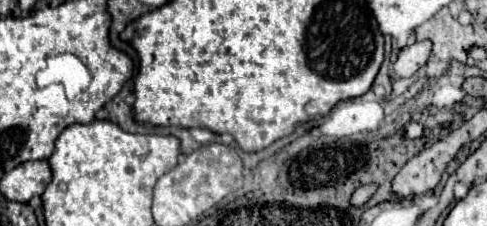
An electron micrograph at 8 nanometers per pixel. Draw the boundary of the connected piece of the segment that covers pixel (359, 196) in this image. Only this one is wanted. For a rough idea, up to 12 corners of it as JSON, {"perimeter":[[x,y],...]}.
{"perimeter":[[376,183],[356,189],[350,205],[362,207],[376,193]]}

